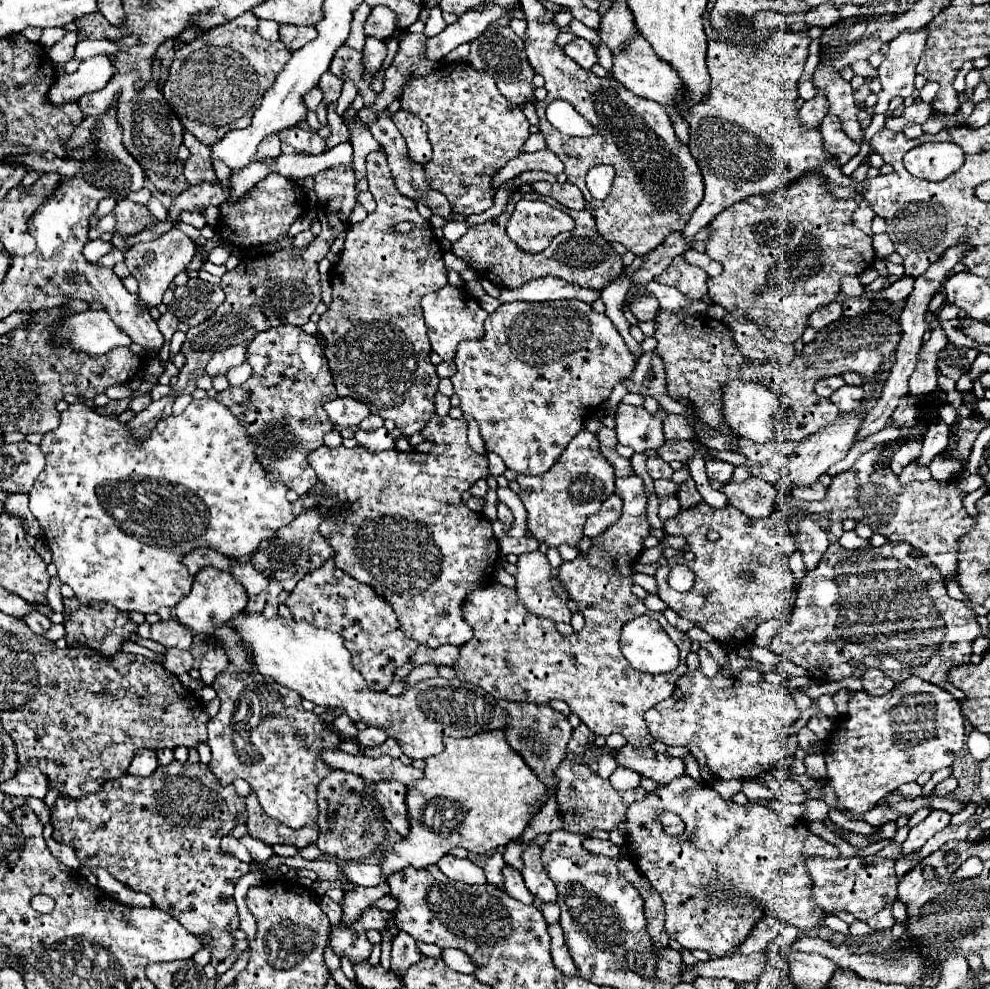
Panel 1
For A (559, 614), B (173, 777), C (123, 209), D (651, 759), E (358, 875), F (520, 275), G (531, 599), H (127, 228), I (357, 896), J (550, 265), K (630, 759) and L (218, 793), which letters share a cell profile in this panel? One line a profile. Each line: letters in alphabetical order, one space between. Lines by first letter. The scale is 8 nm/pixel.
A G
B L
C H
D K
E
F J
I

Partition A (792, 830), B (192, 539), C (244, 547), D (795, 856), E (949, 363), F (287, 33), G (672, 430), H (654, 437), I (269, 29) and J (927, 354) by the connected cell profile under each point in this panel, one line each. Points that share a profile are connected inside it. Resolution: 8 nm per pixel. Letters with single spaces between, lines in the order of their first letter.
A D
B C
E
F
G
H
I
J

